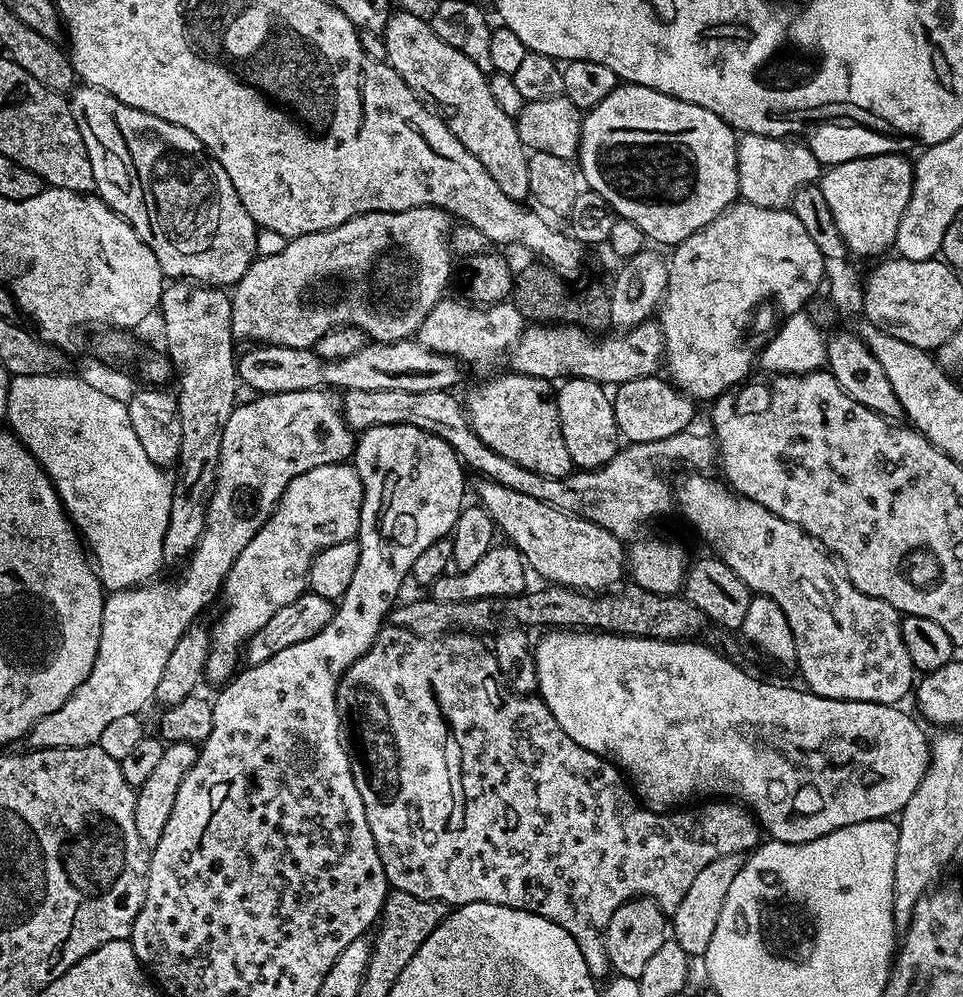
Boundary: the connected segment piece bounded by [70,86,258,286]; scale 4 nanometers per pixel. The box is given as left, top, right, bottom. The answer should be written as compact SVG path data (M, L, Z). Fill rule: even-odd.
M73 87L70 93L70 103L74 122L78 126L78 134L82 134L82 142L86 142L86 154L90 158L90 166L94 166L95 191L100 199L105 200L122 219L130 222L130 226L134 226L138 238L142 238L142 242L146 242L146 246L150 246L150 250L154 250L154 258L158 258L158 266L162 266L165 277L176 282L197 280L194 282L200 286L236 285L242 278L242 274L246 274L246 270L253 260L257 259L256 233L258 226L252 221L250 214L246 214L246 206L242 206L242 198L238 198L238 190L234 190L234 182L230 182L230 174L226 174L226 170L222 170L222 166L209 154L207 148L202 146L202 142L198 142L198 138L194 138L194 134L190 134L190 130L186 130L182 126L174 126L174 122L154 118L154 114L134 110L134 106L126 106L126 102L118 102L118 98L97 88Z

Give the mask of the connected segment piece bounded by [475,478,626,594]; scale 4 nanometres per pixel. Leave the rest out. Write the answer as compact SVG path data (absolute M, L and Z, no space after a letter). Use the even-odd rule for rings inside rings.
M483 478L475 482L478 504L495 527L501 533L504 531L503 539L520 551L525 565L544 579L541 581L599 594L615 589L623 581L620 579L625 579L626 548L610 530L554 506L546 506L546 502L538 502L538 498L529 498L518 490L498 486L498 482Z

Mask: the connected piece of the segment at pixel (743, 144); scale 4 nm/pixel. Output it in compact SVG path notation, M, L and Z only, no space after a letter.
M749 132L739 137L736 157L738 158L739 199L754 206L788 208L798 189L807 184L817 183L822 175L820 160L814 158L807 143L796 138L759 136Z

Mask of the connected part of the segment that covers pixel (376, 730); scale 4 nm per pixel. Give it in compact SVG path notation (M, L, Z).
M385 626L370 650L366 650L358 662L351 664L338 682L336 705L340 734L346 738L354 786L358 786L358 794L366 810L366 822L370 822L370 834L374 834L374 846L378 850L378 858L382 858L382 870L395 891L414 894L414 898L440 900L449 906L490 902L536 912L571 934L574 942L578 942L578 950L582 950L582 958L586 958L593 980L603 981L603 976L608 976L610 972L604 932L610 926L610 918L614 918L614 910L618 910L618 906L627 900L647 898L666 914L678 910L686 890L690 890L694 883L694 877L708 863L714 862L714 858L726 858L726 854L751 853L761 843L762 829L751 811L736 802L704 802L671 814L645 808L630 787L625 773L611 760L578 746L578 742L574 742L574 738L558 726L554 714L550 714L539 695L520 696L507 688L500 679L496 655L487 643L483 644L480 640L483 639L471 632L419 636L405 628Z

